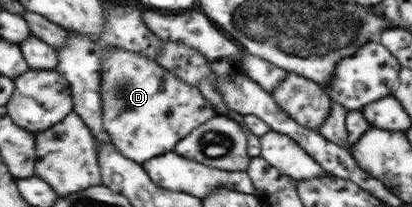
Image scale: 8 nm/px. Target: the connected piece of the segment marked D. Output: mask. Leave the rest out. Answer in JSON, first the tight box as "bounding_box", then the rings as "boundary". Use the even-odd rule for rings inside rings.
{"bounding_box":[101,46,218,163],"boundary":[[[106,46],[102,48],[105,57],[101,57],[101,108],[103,108],[103,126],[111,137],[111,143],[127,159],[135,163],[145,163],[151,158],[177,150],[177,145],[199,125],[203,125],[218,114],[215,105],[198,89],[187,84],[171,71],[155,63],[155,59],[135,54],[134,51]]]}

